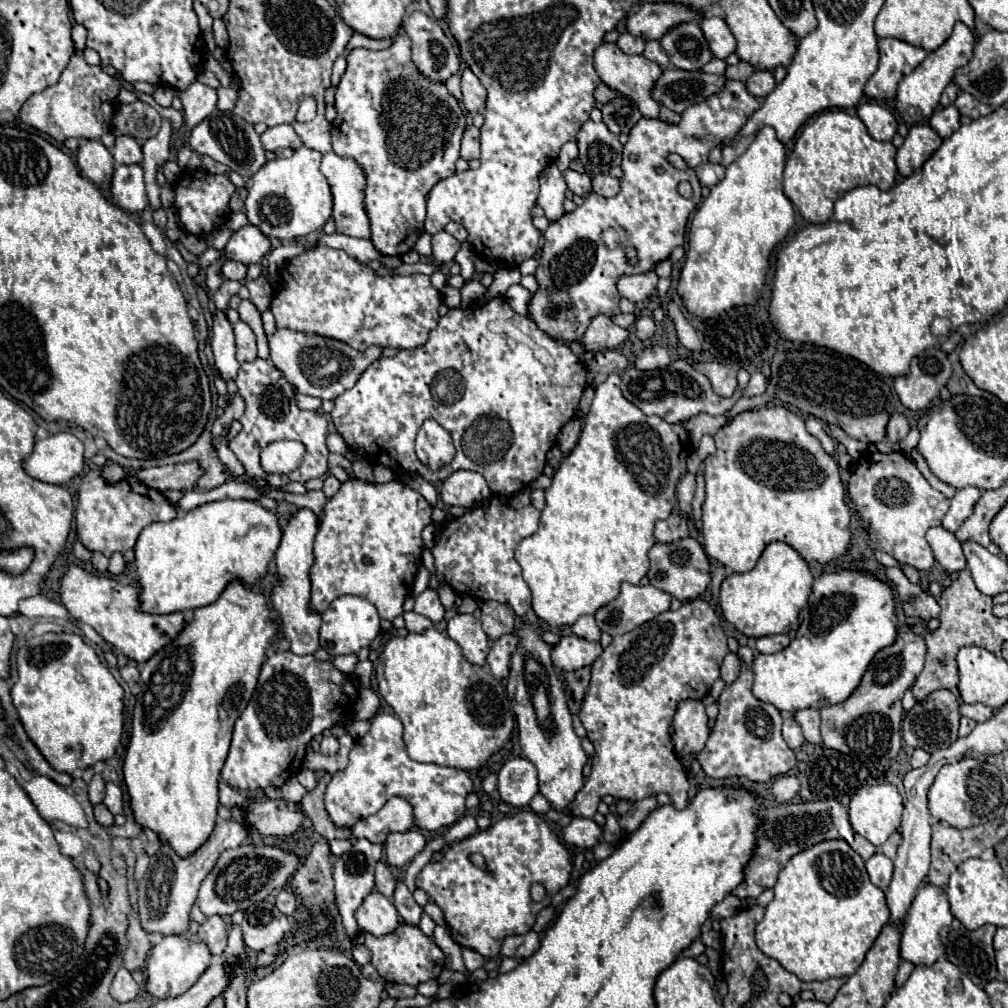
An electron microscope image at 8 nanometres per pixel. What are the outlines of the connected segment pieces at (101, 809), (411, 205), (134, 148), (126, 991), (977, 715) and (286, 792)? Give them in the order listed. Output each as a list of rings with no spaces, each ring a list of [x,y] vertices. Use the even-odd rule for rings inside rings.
[[[102,803],[94,807],[94,817],[96,817],[96,821],[98,821],[100,825],[104,825],[104,827],[110,827],[110,825],[114,823],[114,815],[112,815]]]
[[[400,27],[396,35],[390,37],[392,39],[392,45],[384,51],[372,51],[372,49],[354,49],[346,59],[348,59],[348,67],[346,67],[346,73],[340,81],[340,85],[336,87],[336,119],[332,121],[332,147],[334,147],[334,153],[336,155],[346,155],[346,157],[352,157],[360,163],[360,167],[364,169],[366,173],[366,211],[368,211],[368,217],[370,217],[370,225],[372,225],[372,243],[374,247],[382,253],[382,255],[396,255],[396,257],[402,257],[406,255],[414,243],[418,241],[420,233],[424,231],[424,219],[426,219],[426,199],[428,199],[428,193],[430,189],[442,181],[442,179],[448,179],[452,173],[454,173],[454,163],[456,159],[460,157],[460,139],[462,139],[462,133],[464,133],[464,127],[466,127],[466,119],[464,119],[464,113],[458,105],[458,101],[446,91],[444,85],[440,83],[434,83],[430,79],[426,79],[424,75],[420,75],[410,59],[410,39],[406,37],[406,31]]]
[[[128,135],[116,137],[116,143],[112,147],[112,157],[118,165],[130,165],[130,163],[142,163],[142,149],[136,143],[136,139]]]
[[[120,967],[120,971],[114,975],[110,995],[120,1003],[132,1001],[132,999],[136,999],[140,995],[140,985],[132,979],[132,975],[130,975],[130,971],[126,967]]]
[[[962,703],[962,705],[960,705],[960,715],[970,717],[970,719],[974,719],[974,721],[986,721],[986,719],[992,717],[992,709],[988,709],[988,707],[982,705],[982,703],[976,703],[976,705],[966,705],[966,703]]]
[[[296,777],[288,779],[288,783],[284,783],[284,785],[280,787],[280,791],[282,791],[282,797],[284,797],[286,801],[290,801],[290,803],[300,803],[300,799],[302,799],[304,793],[306,793],[306,789],[298,783]]]

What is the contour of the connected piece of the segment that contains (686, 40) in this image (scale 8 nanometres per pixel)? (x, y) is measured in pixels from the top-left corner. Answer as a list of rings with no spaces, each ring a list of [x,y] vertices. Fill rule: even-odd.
[[[682,23],[674,27],[662,37],[660,45],[668,53],[670,63],[684,71],[700,71],[714,59],[712,51],[708,51],[704,33],[696,23]]]

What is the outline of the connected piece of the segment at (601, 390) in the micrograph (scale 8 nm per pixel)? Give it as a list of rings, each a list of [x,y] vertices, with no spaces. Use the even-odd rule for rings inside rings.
[[[612,373],[604,383],[600,383],[596,387],[596,395],[594,395],[590,413],[584,419],[580,439],[578,439],[576,447],[572,449],[572,453],[568,457],[564,457],[562,465],[558,467],[556,475],[552,477],[550,489],[546,489],[546,509],[540,515],[540,527],[534,535],[522,539],[516,547],[516,553],[514,553],[518,565],[524,571],[524,581],[528,583],[528,587],[532,591],[532,609],[538,615],[538,619],[546,621],[550,627],[572,625],[572,623],[576,623],[576,619],[580,615],[594,615],[600,607],[604,607],[604,603],[610,603],[612,599],[616,599],[616,595],[620,593],[622,581],[628,581],[632,585],[640,583],[640,579],[648,573],[648,551],[656,543],[654,535],[652,535],[654,523],[658,519],[666,519],[676,505],[676,483],[686,473],[686,457],[684,457],[686,451],[688,451],[688,437],[686,437],[684,427],[670,425],[664,419],[660,419],[658,415],[650,415],[650,417],[644,415],[638,407],[634,407],[628,399],[624,399],[624,395],[620,391],[620,377],[616,373]]]

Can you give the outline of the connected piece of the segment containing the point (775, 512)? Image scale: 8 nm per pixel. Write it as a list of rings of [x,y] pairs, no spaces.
[[[764,405],[764,407],[758,407],[758,409],[752,409],[752,411],[746,411],[746,413],[740,413],[738,417],[734,417],[728,425],[724,425],[716,435],[714,435],[714,441],[716,441],[716,453],[710,455],[706,461],[704,461],[704,479],[706,479],[706,501],[702,505],[702,539],[704,539],[704,551],[720,561],[724,567],[732,569],[734,573],[748,573],[756,567],[756,561],[758,557],[762,555],[762,551],[772,543],[772,541],[782,541],[782,543],[788,543],[792,549],[796,549],[800,553],[800,557],[804,561],[816,561],[816,563],[830,563],[838,557],[842,557],[850,545],[852,545],[852,533],[850,533],[850,507],[846,503],[846,487],[840,479],[840,469],[838,469],[838,463],[834,459],[834,455],[826,453],[824,447],[820,445],[820,441],[810,435],[804,427],[804,421],[790,413],[786,407],[782,405]]]

